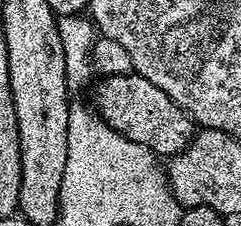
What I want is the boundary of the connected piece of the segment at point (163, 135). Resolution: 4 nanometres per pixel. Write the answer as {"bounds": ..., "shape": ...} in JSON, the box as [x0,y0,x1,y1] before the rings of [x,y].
{"bounds":[92,71,195,158],"shape":[[[132,71],[118,76],[101,76],[96,84],[92,107],[103,118],[103,122],[119,130],[123,138],[131,138],[131,142],[147,146],[147,150],[159,158],[178,156],[192,142],[195,135],[192,118],[175,102],[171,102],[171,98],[167,98],[167,94],[163,94],[155,82],[147,82],[147,78]]]}

